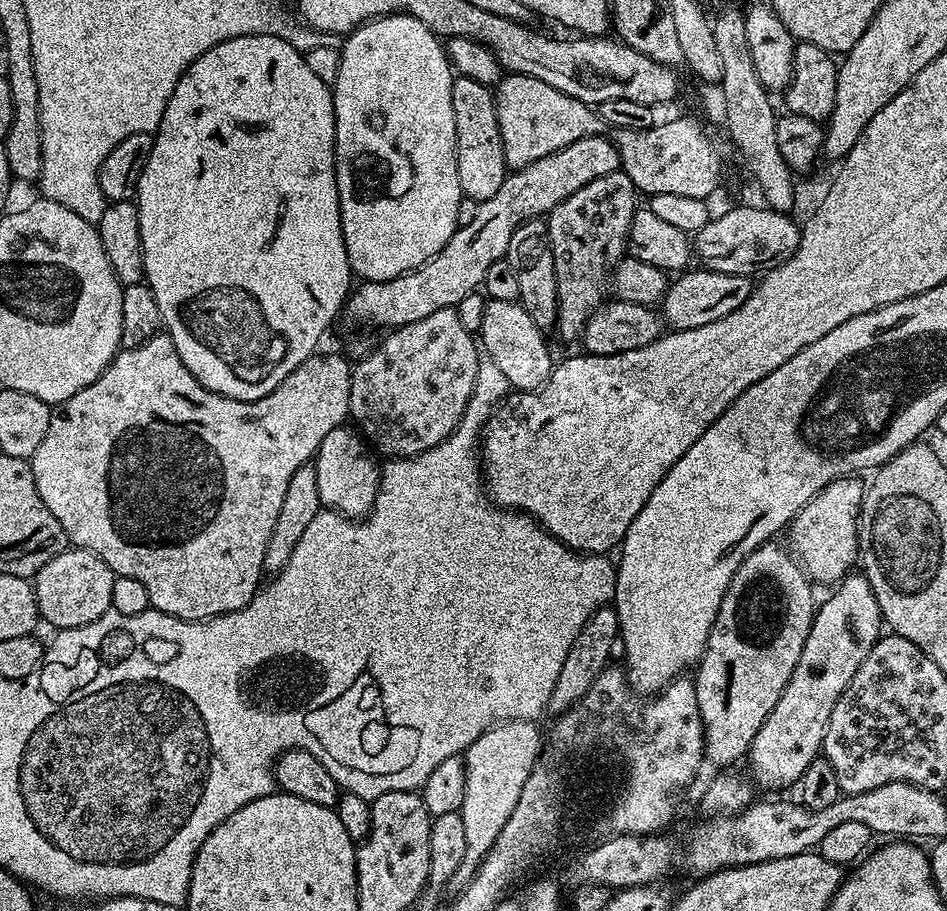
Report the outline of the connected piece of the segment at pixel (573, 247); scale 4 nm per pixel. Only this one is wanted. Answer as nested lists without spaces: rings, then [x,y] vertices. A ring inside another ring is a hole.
[[[621,170],[606,174],[606,178],[594,178],[594,182],[570,194],[548,213],[546,223],[558,282],[555,331],[562,339],[579,341],[586,322],[601,307],[604,291],[610,288],[610,273],[628,252],[628,235],[638,207],[636,199],[634,182]]]

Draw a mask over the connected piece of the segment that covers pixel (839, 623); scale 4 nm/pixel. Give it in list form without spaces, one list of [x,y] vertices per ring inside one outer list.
[[[862,574],[845,576],[829,592],[832,593],[828,601],[816,609],[806,646],[802,646],[802,658],[798,658],[798,666],[794,666],[782,698],[774,702],[774,710],[770,710],[748,749],[747,763],[752,763],[753,774],[768,788],[788,788],[791,784],[793,787],[806,766],[821,755],[830,714],[834,714],[838,698],[842,698],[866,654],[870,654],[882,635],[880,607],[870,582]]]

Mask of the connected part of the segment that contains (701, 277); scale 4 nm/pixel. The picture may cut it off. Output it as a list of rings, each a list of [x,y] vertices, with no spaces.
[[[703,266],[697,269],[697,272],[685,270],[679,273],[668,285],[662,301],[662,320],[669,329],[693,328],[706,326],[706,322],[718,322],[718,318],[734,314],[734,310],[738,310],[738,306],[750,298],[754,287],[753,277],[711,272]]]

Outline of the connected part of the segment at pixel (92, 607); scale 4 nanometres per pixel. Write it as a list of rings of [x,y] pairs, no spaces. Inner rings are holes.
[[[69,546],[58,558],[50,558],[34,577],[36,601],[41,621],[53,624],[53,629],[81,628],[110,611],[116,573],[94,554],[85,548]]]

